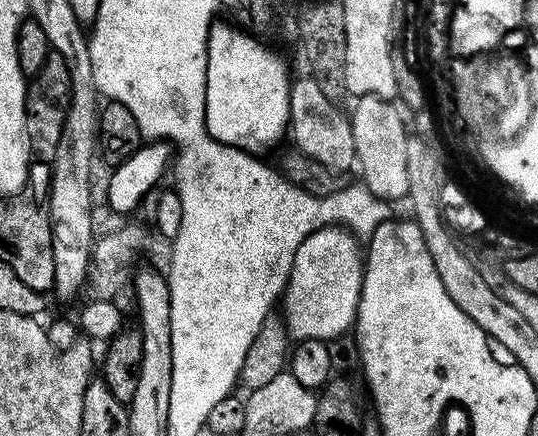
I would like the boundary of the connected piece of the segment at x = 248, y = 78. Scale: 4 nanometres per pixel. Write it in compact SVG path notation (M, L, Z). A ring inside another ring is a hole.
M215 22L209 27L205 131L210 141L218 140L250 154L265 154L261 152L279 143L289 128L291 75L279 53L264 48L258 37L229 24Z

